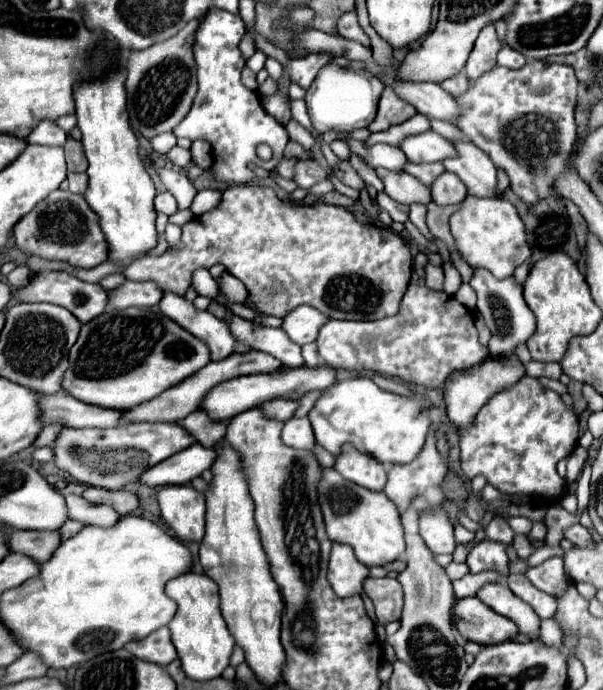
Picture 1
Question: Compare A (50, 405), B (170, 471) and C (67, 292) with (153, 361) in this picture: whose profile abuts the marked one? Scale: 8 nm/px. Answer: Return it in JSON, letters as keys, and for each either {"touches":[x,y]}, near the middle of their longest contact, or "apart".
{"A":{"touches":[92,403]},"B":"apart","C":{"touches":[95,317]}}

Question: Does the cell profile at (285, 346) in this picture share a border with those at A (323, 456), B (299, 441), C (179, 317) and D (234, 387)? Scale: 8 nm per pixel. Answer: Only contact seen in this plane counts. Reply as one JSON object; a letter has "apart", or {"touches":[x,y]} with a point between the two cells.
{"A":"apart","B":"apart","C":{"touches":[231,332]},"D":{"touches":[293,367]}}

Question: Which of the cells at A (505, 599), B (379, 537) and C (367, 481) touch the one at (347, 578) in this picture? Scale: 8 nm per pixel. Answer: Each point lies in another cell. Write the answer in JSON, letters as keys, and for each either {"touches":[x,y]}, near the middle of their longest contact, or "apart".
{"A":"apart","B":{"touches":[352,552]},"C":"apart"}

